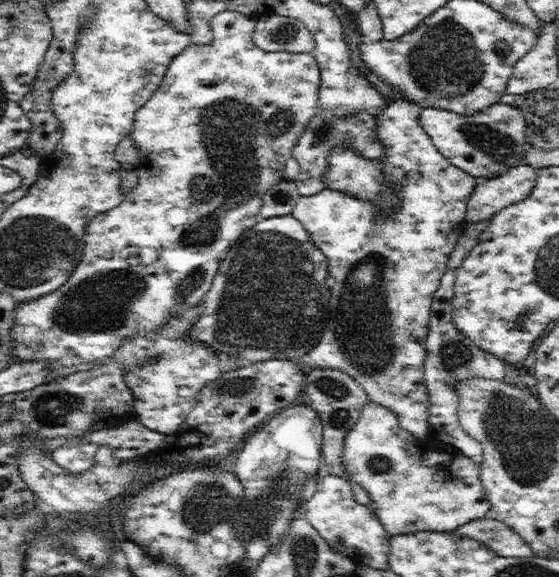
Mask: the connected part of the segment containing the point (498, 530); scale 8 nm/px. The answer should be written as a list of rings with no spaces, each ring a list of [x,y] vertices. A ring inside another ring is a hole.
[[[486,517],[458,527],[452,535],[480,541],[482,545],[490,547],[498,557],[534,557],[536,555],[530,549],[530,545],[526,545],[526,541],[518,537],[518,533],[514,533],[508,525]]]

